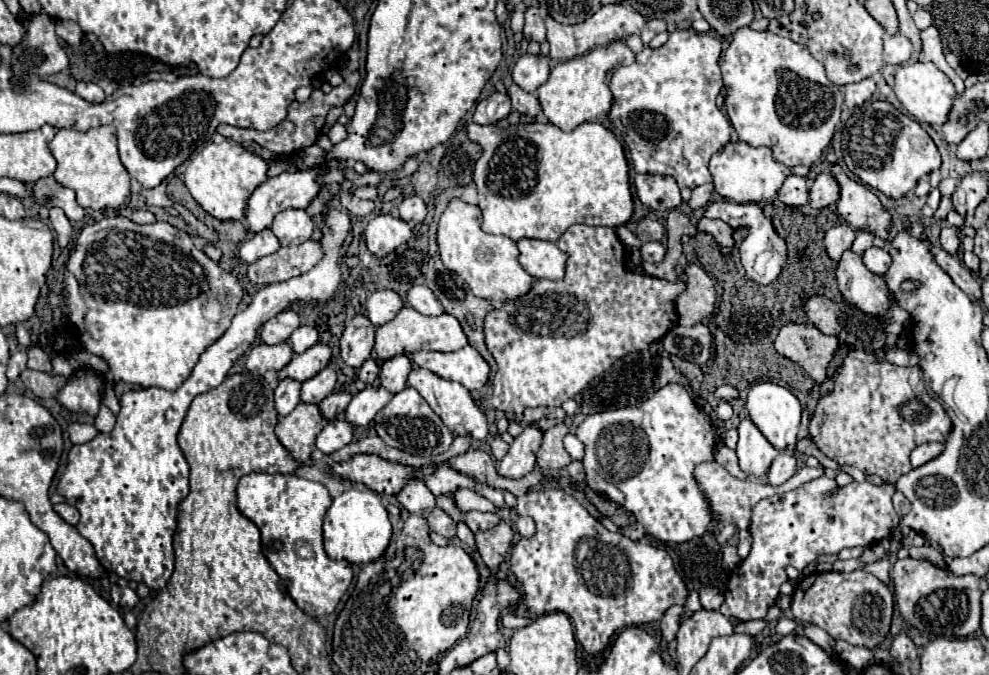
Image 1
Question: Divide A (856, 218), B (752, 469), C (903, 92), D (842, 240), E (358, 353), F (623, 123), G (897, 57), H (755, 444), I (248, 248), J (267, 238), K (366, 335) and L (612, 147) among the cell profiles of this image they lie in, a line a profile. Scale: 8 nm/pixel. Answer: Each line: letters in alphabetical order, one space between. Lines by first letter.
A
B H
C
D
E K
F
G
I J
L

